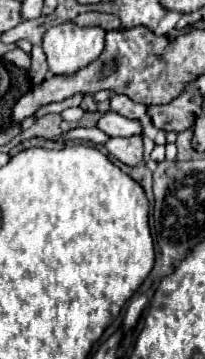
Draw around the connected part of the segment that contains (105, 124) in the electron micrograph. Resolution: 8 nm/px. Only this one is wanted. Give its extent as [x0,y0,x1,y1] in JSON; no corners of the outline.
[97,112,143,138]

